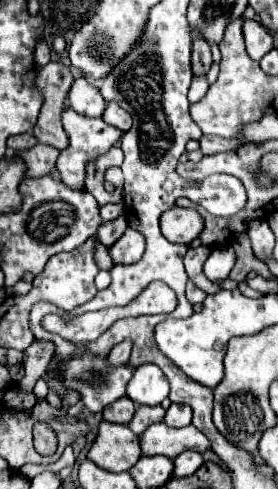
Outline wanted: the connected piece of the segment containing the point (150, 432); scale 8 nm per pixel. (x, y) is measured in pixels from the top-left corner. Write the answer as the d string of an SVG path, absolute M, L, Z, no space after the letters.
M165 423L147 427L147 431L141 433L139 443L143 455L165 455L165 457L177 457L187 449L205 453L211 445L209 439L193 425L187 425L183 429L173 429L167 427Z

